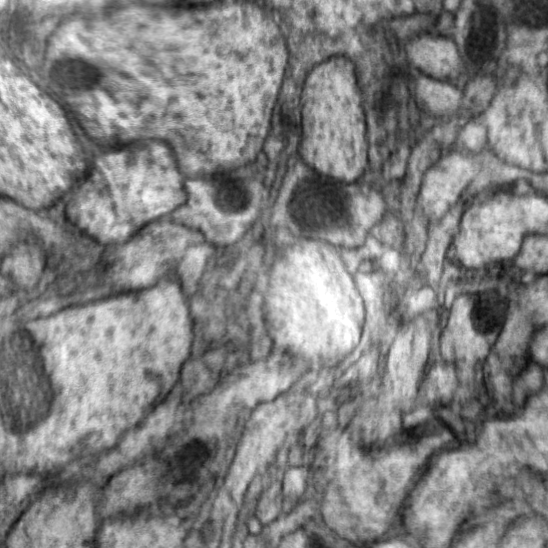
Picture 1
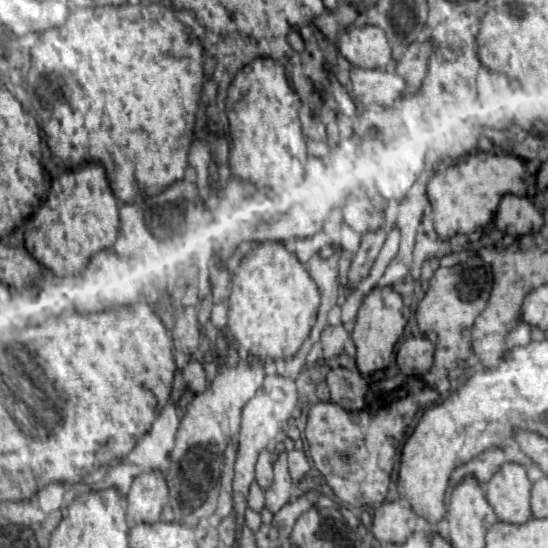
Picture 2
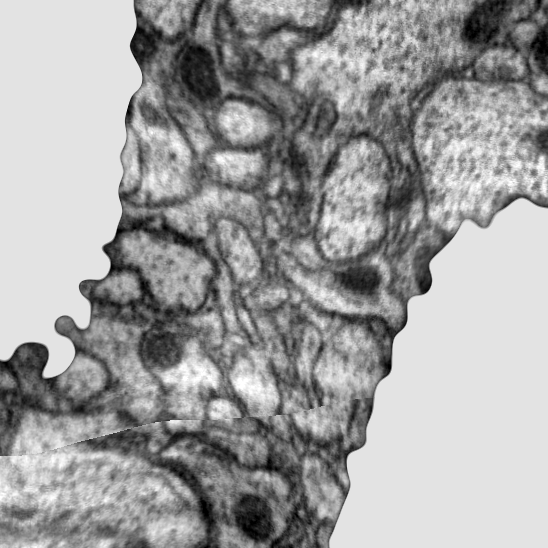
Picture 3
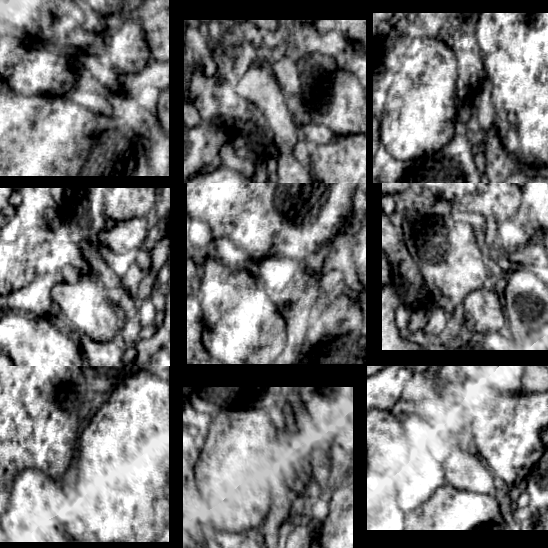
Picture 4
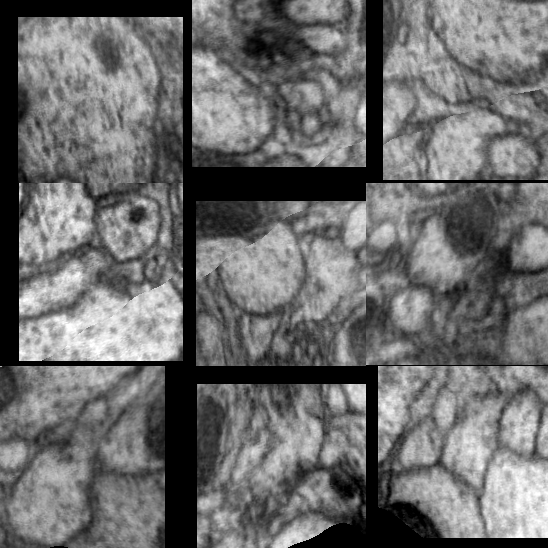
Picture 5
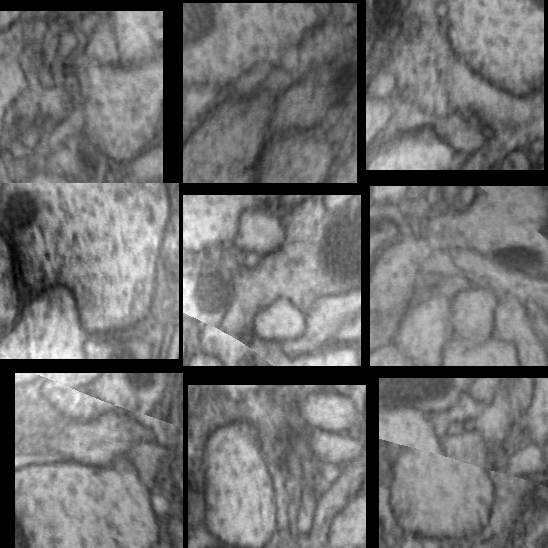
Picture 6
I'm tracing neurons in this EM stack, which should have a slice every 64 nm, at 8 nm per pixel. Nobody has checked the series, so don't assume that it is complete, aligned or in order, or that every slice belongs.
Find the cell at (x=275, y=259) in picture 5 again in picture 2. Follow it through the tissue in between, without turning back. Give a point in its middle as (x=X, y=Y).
(x=274, y=301)

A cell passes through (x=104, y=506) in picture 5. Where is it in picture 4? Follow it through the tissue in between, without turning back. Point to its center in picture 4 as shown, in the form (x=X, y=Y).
(x=349, y=169)

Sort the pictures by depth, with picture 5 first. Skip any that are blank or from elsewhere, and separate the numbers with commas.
5, 4, 6, 1, 2, 3

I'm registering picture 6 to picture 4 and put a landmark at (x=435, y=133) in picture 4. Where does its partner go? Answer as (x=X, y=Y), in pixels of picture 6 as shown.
(x=226, y=522)

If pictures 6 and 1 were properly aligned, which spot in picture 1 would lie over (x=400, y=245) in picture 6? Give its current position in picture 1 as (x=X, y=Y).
(x=456, y=455)

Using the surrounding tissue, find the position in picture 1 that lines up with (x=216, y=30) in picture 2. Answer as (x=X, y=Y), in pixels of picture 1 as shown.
(x=298, y=29)

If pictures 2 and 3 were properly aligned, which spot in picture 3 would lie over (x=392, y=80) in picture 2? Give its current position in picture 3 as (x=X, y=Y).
(x=225, y=156)

